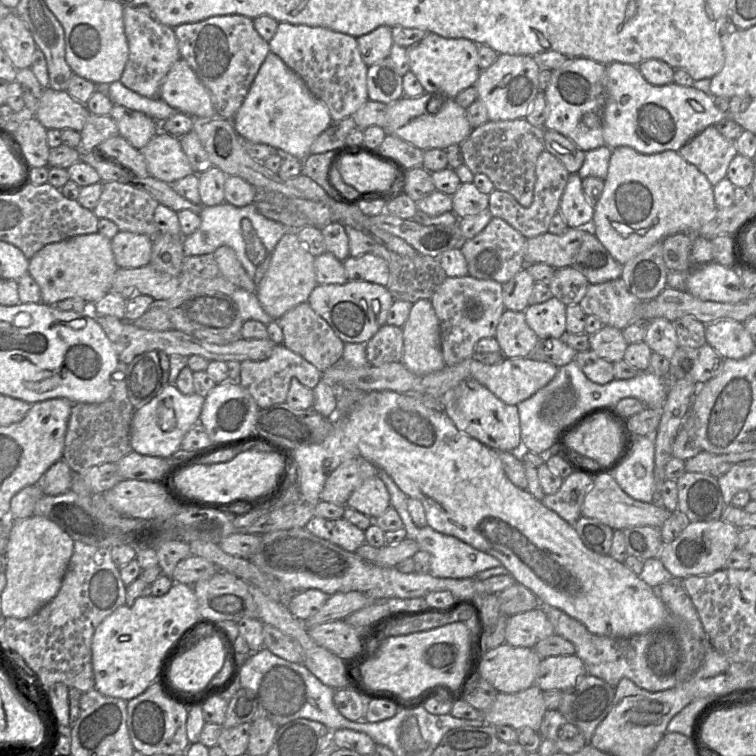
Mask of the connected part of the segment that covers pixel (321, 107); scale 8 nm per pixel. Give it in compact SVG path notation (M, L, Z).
M272 52L261 64L247 96L231 120L240 137L283 150L299 160L310 155L311 144L332 123L327 106Z

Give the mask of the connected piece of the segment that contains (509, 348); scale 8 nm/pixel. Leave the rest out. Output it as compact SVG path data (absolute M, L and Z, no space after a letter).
M507 309L500 318L494 338L506 358L529 356L539 341L528 326L524 312Z

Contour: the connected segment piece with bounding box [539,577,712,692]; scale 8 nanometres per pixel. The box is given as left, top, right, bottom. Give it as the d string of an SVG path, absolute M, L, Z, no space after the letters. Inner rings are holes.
M673 577L653 588L668 610L667 624L627 638L593 634L584 624L562 610L541 603L539 606L552 623L555 634L573 643L575 655L582 660L587 674L613 687L622 678L628 678L647 691L658 692L671 689L688 679L697 671L706 652L712 647L697 610L683 586L683 579Z

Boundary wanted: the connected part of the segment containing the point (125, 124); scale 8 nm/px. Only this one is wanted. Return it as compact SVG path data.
M114 105L109 114L118 128L118 133L135 149L142 149L160 131L160 123L142 112Z

